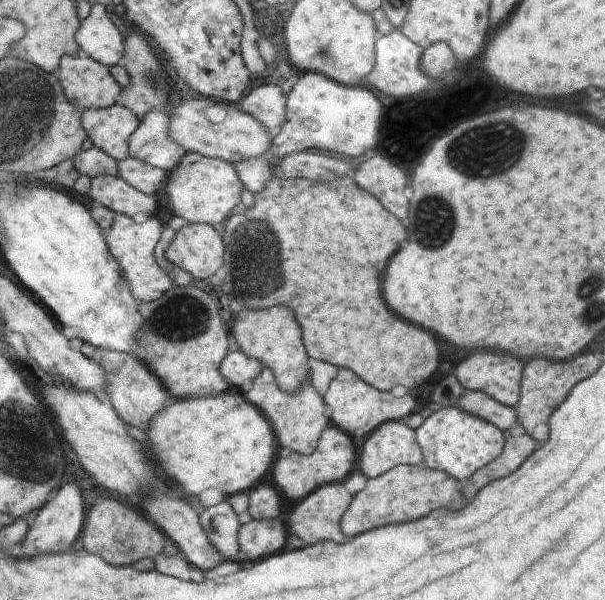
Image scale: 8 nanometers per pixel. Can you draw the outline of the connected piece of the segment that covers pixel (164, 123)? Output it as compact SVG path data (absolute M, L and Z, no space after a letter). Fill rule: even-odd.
M156 107L140 119L140 127L129 140L130 157L166 171L174 170L185 153L184 147L170 137L167 112Z

